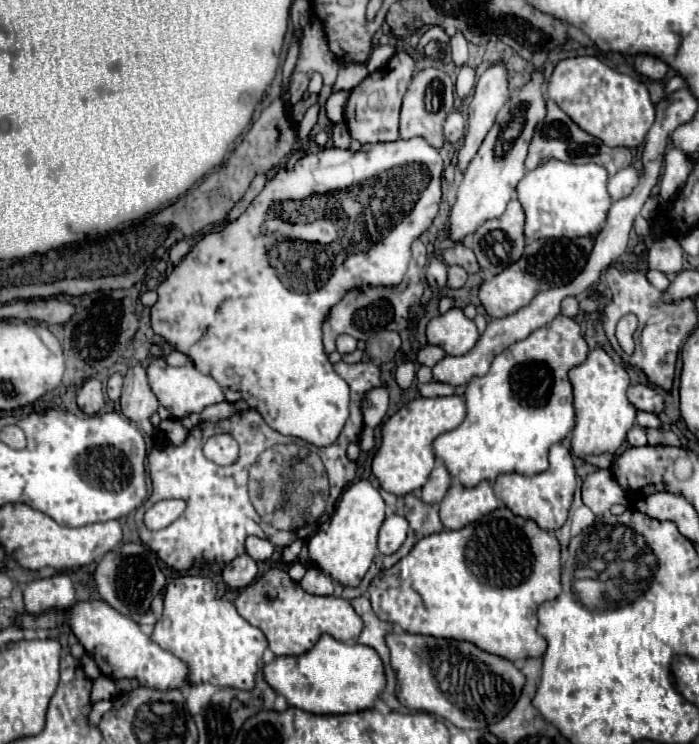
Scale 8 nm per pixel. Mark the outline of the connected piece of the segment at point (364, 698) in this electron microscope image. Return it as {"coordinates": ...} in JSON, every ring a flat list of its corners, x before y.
{"coordinates":[[323,634,317,644,301,656,279,656,263,666,265,682,293,708,311,714,347,714,373,706,385,688,383,664,377,652,357,642,339,642]]}

